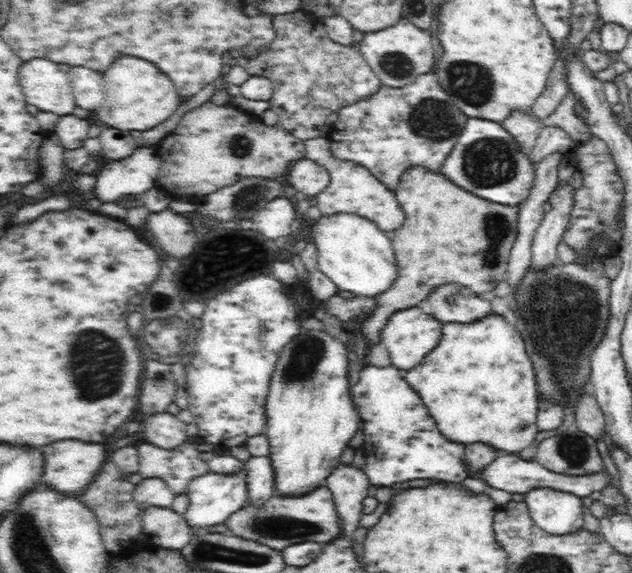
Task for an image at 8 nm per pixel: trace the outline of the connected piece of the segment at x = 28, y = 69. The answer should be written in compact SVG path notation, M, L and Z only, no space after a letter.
M47 59L27 60L20 66L19 79L27 104L59 116L73 112L76 100L63 65Z

